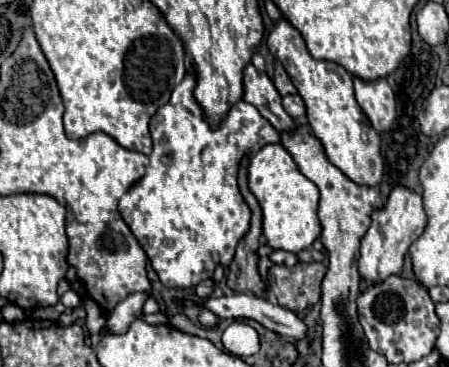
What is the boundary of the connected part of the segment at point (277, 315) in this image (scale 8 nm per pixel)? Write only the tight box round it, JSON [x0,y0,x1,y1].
[206,293,306,339]

